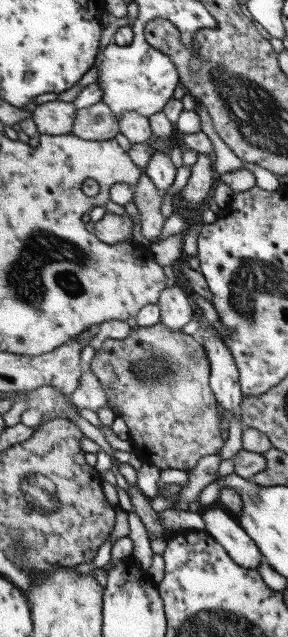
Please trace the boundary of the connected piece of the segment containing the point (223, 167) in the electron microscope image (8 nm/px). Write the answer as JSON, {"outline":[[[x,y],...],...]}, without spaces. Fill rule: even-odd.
{"outline":[[[196,105],[196,109],[194,109],[194,113],[198,115],[198,119],[200,119],[200,129],[202,129],[202,133],[208,137],[208,141],[212,143],[212,163],[214,163],[214,171],[216,171],[216,175],[228,175],[228,173],[236,173],[236,171],[240,171],[242,169],[242,159],[240,157],[236,157],[236,155],[232,155],[232,151],[216,137],[216,133],[214,133],[214,129],[212,129],[212,125],[210,125],[210,117],[208,117],[208,113],[204,111],[204,107],[202,105]]]}

